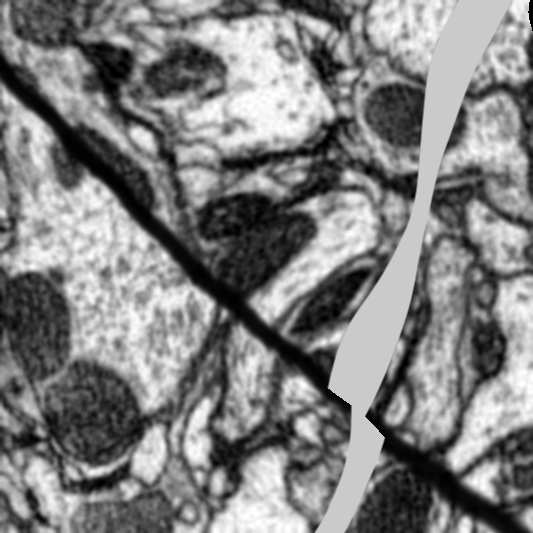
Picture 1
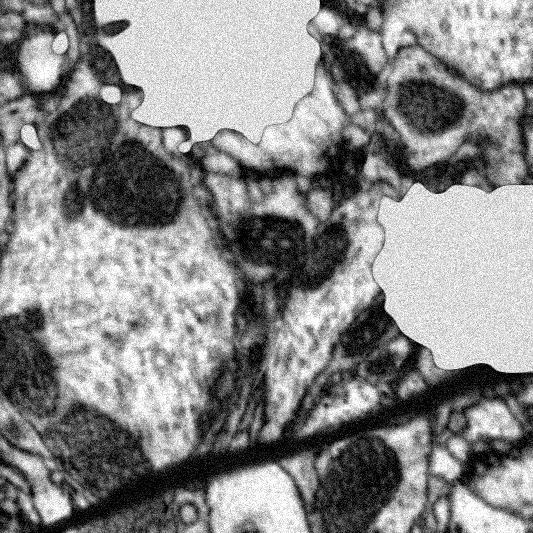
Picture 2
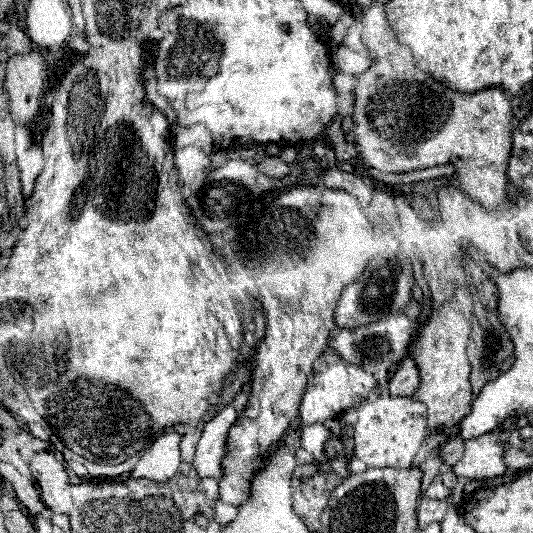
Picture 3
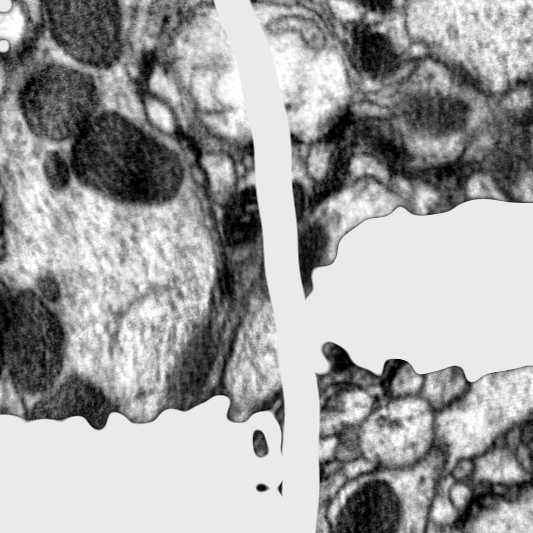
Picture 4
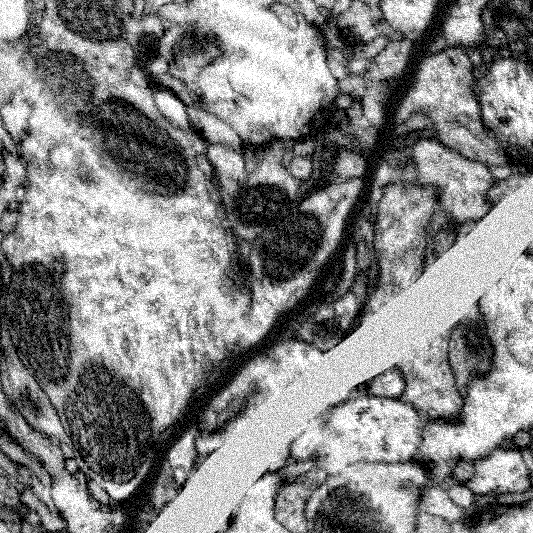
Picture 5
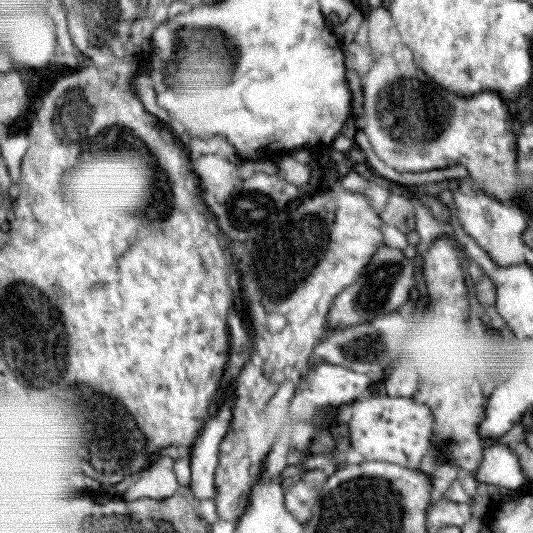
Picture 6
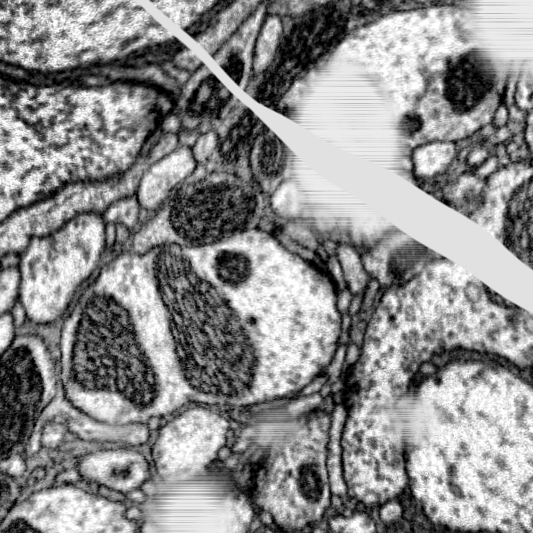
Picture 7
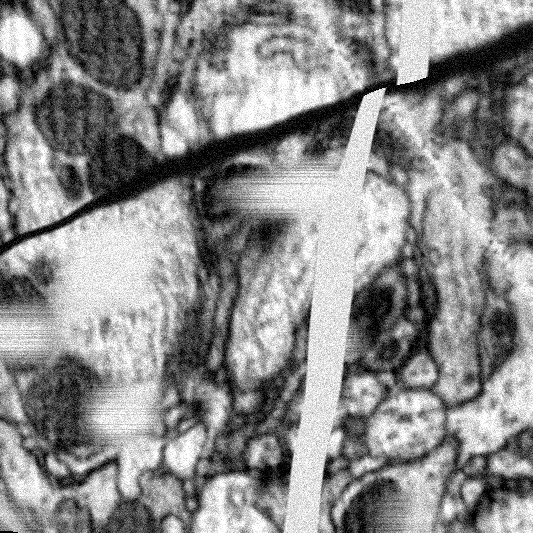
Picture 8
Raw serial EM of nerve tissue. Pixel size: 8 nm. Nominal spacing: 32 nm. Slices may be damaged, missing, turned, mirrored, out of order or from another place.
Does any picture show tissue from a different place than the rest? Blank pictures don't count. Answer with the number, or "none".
7

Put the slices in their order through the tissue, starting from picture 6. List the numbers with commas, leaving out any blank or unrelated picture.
6, 3, 1, 5, 2, 4, 8

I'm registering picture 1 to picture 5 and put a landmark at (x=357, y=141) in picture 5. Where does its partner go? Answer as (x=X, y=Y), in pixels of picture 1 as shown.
(x=357, y=154)

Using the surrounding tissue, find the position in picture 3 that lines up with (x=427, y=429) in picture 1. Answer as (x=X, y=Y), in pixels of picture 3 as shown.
(x=438, y=402)

